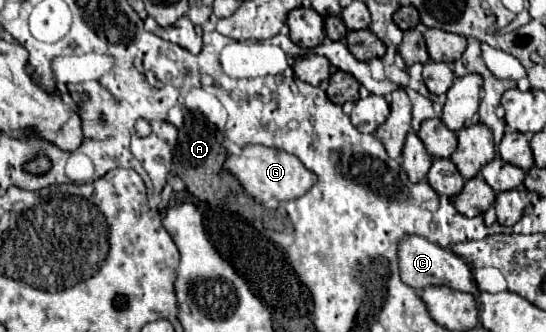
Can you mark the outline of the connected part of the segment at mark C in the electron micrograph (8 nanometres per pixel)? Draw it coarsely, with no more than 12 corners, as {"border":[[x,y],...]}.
{"border":[[420,238],[398,242],[404,284],[478,294],[464,258]]}

